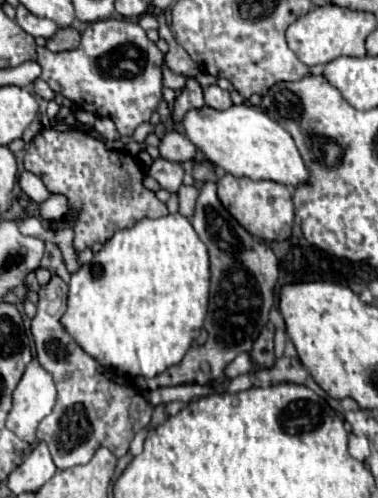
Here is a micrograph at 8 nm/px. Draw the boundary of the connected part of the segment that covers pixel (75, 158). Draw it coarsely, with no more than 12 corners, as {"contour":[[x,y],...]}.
{"contour":[[43,129],[23,165],[67,197],[81,253],[167,215],[145,167],[81,131]]}

